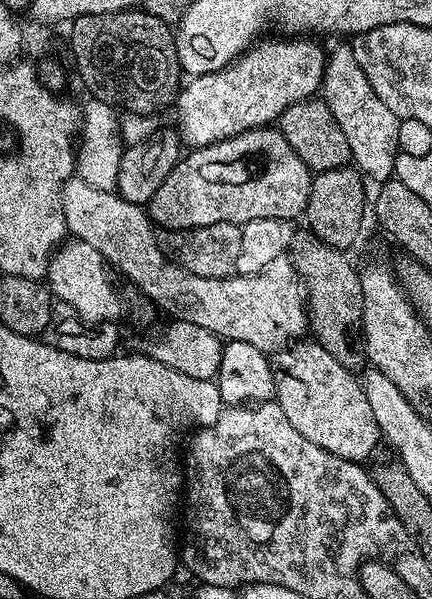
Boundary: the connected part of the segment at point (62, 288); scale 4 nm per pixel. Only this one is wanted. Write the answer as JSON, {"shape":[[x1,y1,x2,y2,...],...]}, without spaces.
{"shape":[[72,237,52,254,45,282,52,295,58,301,60,298,67,305,66,309,81,320,118,323,123,314,123,298,115,291,110,273,107,259,93,248,93,244,85,244,80,238]]}

